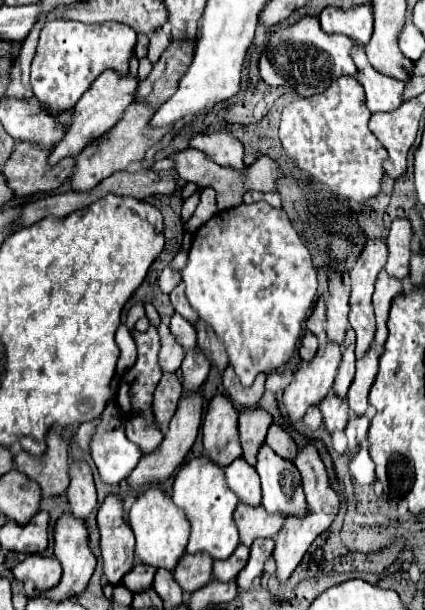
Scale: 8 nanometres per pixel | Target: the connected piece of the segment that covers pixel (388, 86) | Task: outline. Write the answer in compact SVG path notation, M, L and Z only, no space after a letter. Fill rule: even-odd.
M354 48L354 64L358 68L358 82L366 86L366 106L370 112L390 112L402 104L402 82L374 70L364 48Z

